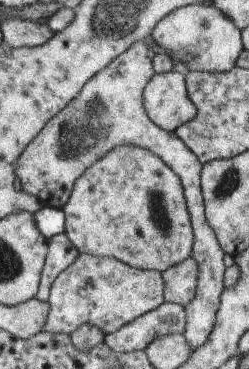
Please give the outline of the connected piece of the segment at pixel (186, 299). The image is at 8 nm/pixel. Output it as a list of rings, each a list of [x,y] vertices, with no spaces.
[[[190,256],[184,262],[162,272],[164,282],[164,300],[186,307],[196,296],[198,288],[198,264]]]

